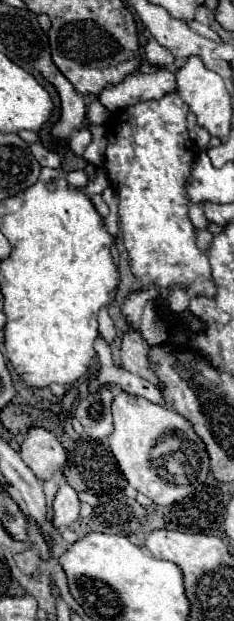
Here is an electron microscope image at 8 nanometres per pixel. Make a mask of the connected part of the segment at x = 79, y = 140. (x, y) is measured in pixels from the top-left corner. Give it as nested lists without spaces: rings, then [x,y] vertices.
[[[79,129],[79,131],[73,135],[73,139],[69,141],[69,147],[71,147],[71,151],[73,151],[75,155],[83,155],[85,147],[89,145],[89,141],[91,141],[91,133],[89,133],[87,129]]]

